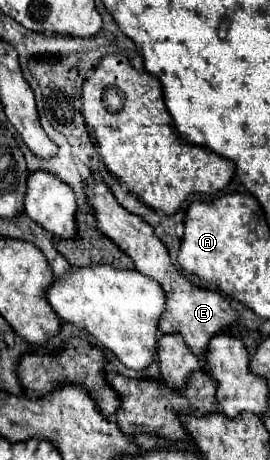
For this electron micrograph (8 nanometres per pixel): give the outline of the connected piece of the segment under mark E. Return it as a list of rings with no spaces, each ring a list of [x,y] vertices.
[[[94,174],[94,186],[88,186],[86,194],[94,208],[98,228],[132,258],[138,272],[142,272],[148,278],[154,278],[164,288],[168,306],[166,306],[164,316],[160,318],[160,332],[162,334],[180,334],[184,338],[184,342],[190,346],[190,350],[198,358],[202,358],[206,354],[210,340],[216,334],[228,332],[228,328],[232,326],[232,322],[236,322],[240,318],[240,314],[218,292],[196,286],[190,280],[186,280],[184,276],[180,276],[180,272],[170,262],[166,246],[154,234],[152,226],[144,218],[124,210],[120,206],[120,202],[116,202],[116,196],[112,194],[112,190],[108,190],[108,184],[102,180],[100,174]]]

